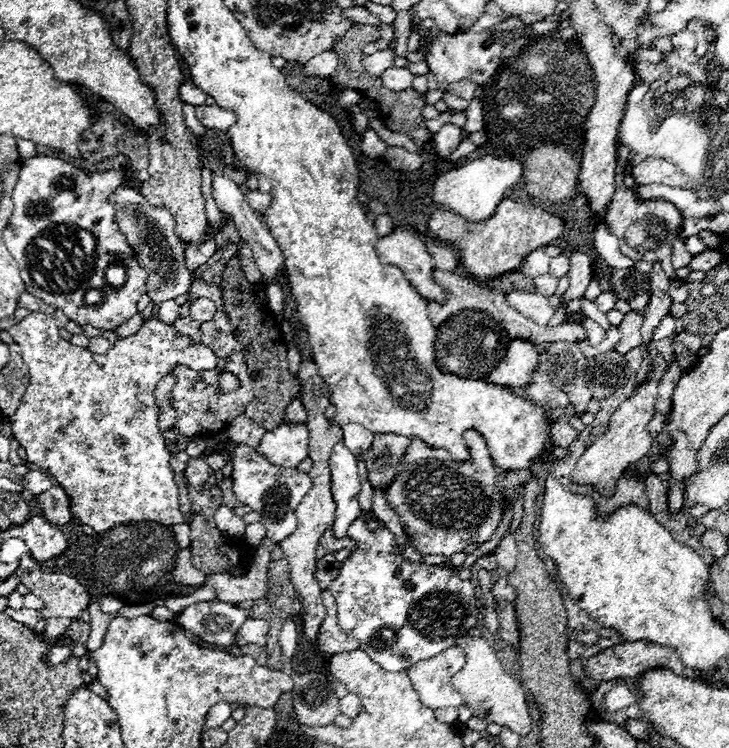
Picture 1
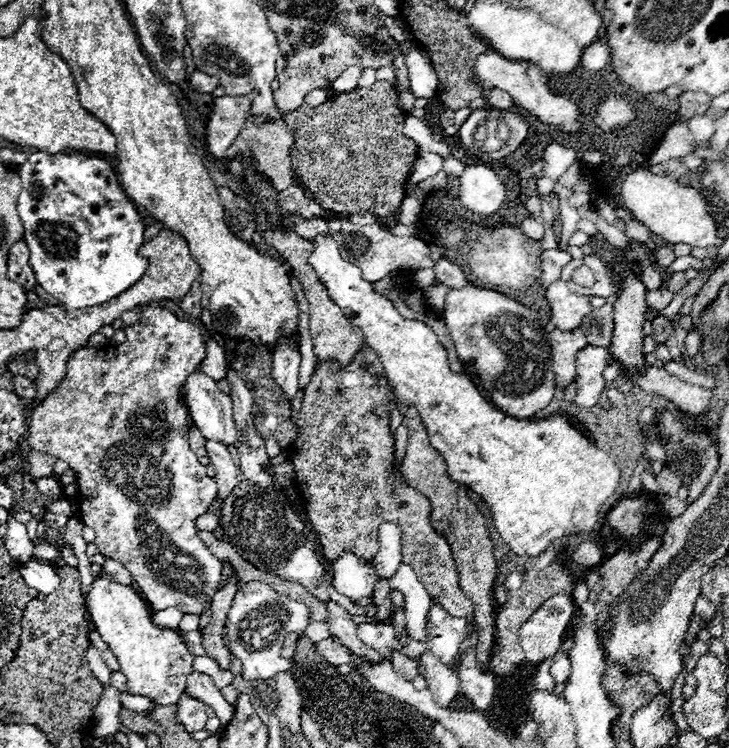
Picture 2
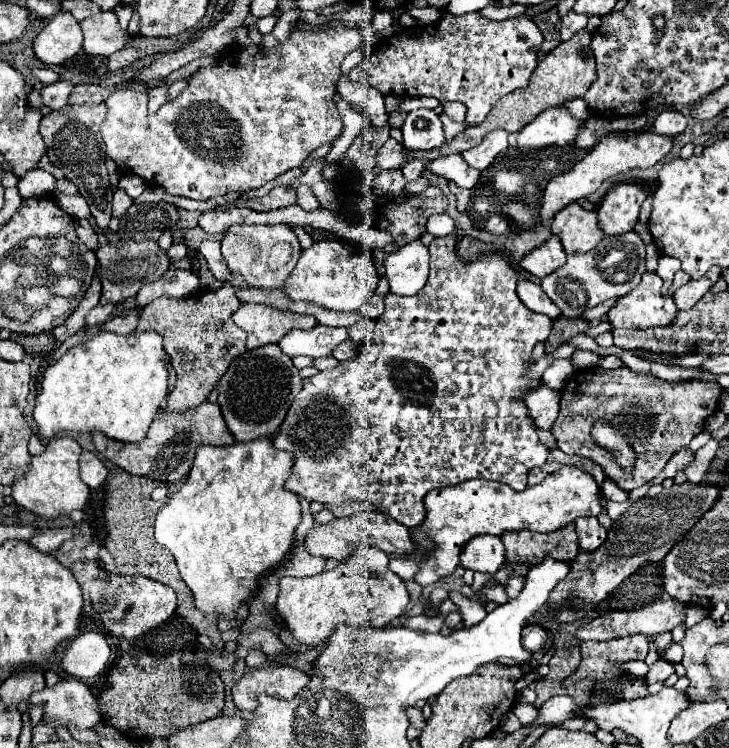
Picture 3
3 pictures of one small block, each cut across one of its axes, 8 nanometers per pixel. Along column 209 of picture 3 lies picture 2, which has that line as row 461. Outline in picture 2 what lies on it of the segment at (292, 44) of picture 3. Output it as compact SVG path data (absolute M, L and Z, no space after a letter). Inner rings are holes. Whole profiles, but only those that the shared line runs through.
M146 306L142 322L128 328L126 342L115 345L114 349L110 349L110 345L101 348L84 346L74 350L74 354L70 354L68 364L66 364L68 370L66 370L64 378L60 380L56 392L52 392L38 408L34 408L32 418L30 418L30 426L28 426L28 436L26 436L26 442L30 444L32 450L48 452L48 454L56 456L58 460L66 460L74 470L78 470L80 520L96 532L94 544L98 546L98 550L104 556L122 562L130 570L130 574L134 576L134 582L138 584L138 588L144 594L144 600L150 604L150 608L152 610L164 610L168 606L174 606L174 608L178 608L184 614L198 614L198 616L202 616L202 612L206 608L210 608L214 594L222 588L222 568L224 568L224 564L196 536L198 528L196 528L194 522L196 522L196 518L200 514L204 514L208 510L208 506L216 498L218 486L216 486L214 478L210 478L206 474L206 468L198 462L198 456L190 450L190 444L188 444L190 416L188 416L188 408L180 402L180 398L182 398L182 390L180 388L184 386L186 378L196 370L196 366L204 360L204 356L206 356L204 338L202 338L202 332L200 332L200 328L196 324L176 318L172 312L168 312L162 306Z

